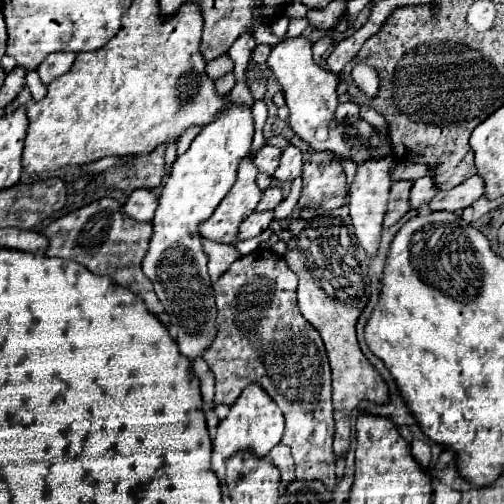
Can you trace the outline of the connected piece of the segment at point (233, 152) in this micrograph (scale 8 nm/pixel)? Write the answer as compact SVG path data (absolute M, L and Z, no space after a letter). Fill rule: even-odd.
M230 103L226 111L214 119L214 123L202 127L190 149L174 161L160 195L156 219L152 221L154 231L146 257L142 259L142 271L152 281L154 291L170 317L170 323L176 325L176 343L180 353L188 359L202 357L216 337L216 301L206 269L208 257L202 249L198 225L210 219L218 203L234 185L236 169L252 149L252 135L252 111L248 107Z

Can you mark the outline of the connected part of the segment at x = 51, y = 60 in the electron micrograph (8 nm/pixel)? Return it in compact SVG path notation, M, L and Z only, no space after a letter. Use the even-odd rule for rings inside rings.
M50 53L42 65L38 67L38 75L40 75L40 81L44 85L48 85L50 81L54 81L56 77L64 75L66 71L70 71L72 63L76 59L76 53Z

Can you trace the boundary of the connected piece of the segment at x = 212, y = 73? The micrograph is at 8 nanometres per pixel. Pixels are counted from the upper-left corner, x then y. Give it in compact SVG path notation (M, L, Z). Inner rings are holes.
M222 55L210 63L206 63L206 75L210 79L218 79L218 77L224 77L226 73L230 73L234 69L234 63L228 55Z

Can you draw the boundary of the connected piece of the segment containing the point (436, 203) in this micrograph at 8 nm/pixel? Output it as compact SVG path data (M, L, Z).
M478 175L466 179L466 183L450 189L450 191L438 191L438 195L430 201L430 211L462 211L470 207L476 199L484 195L484 183Z

